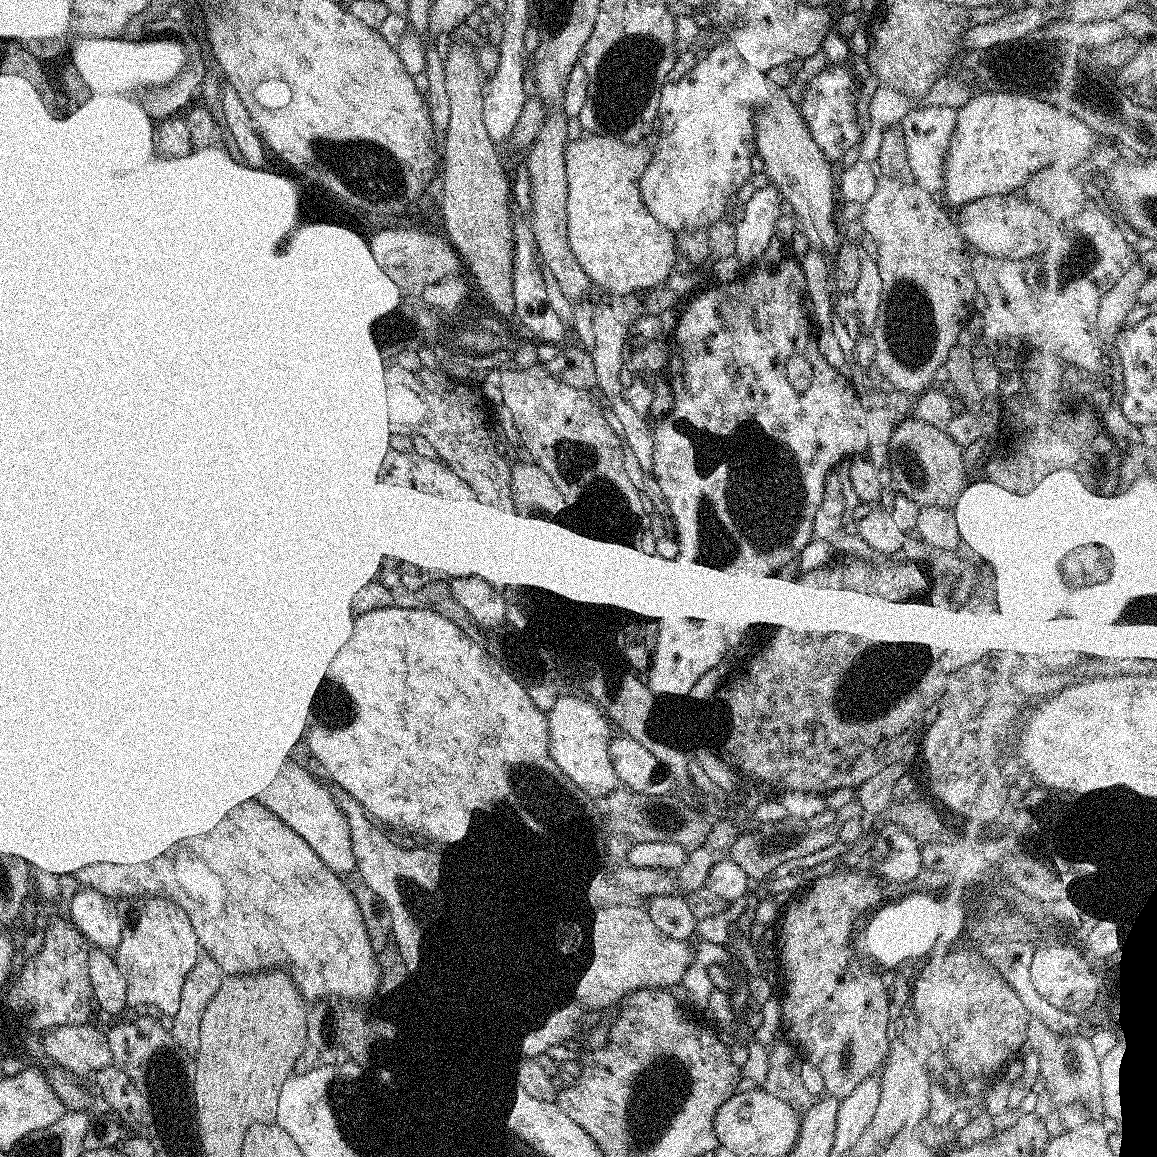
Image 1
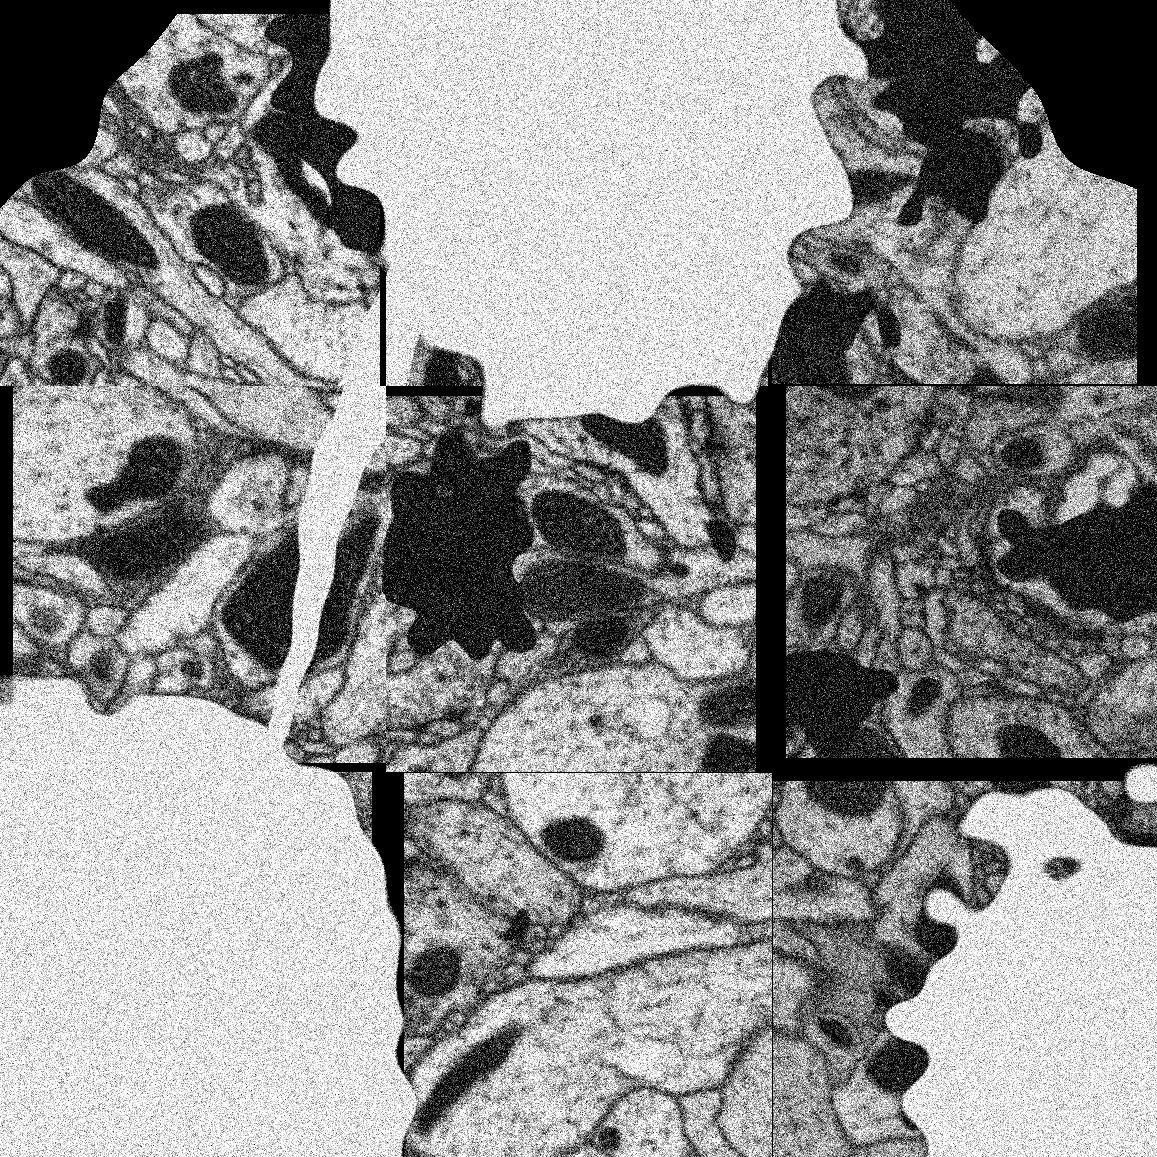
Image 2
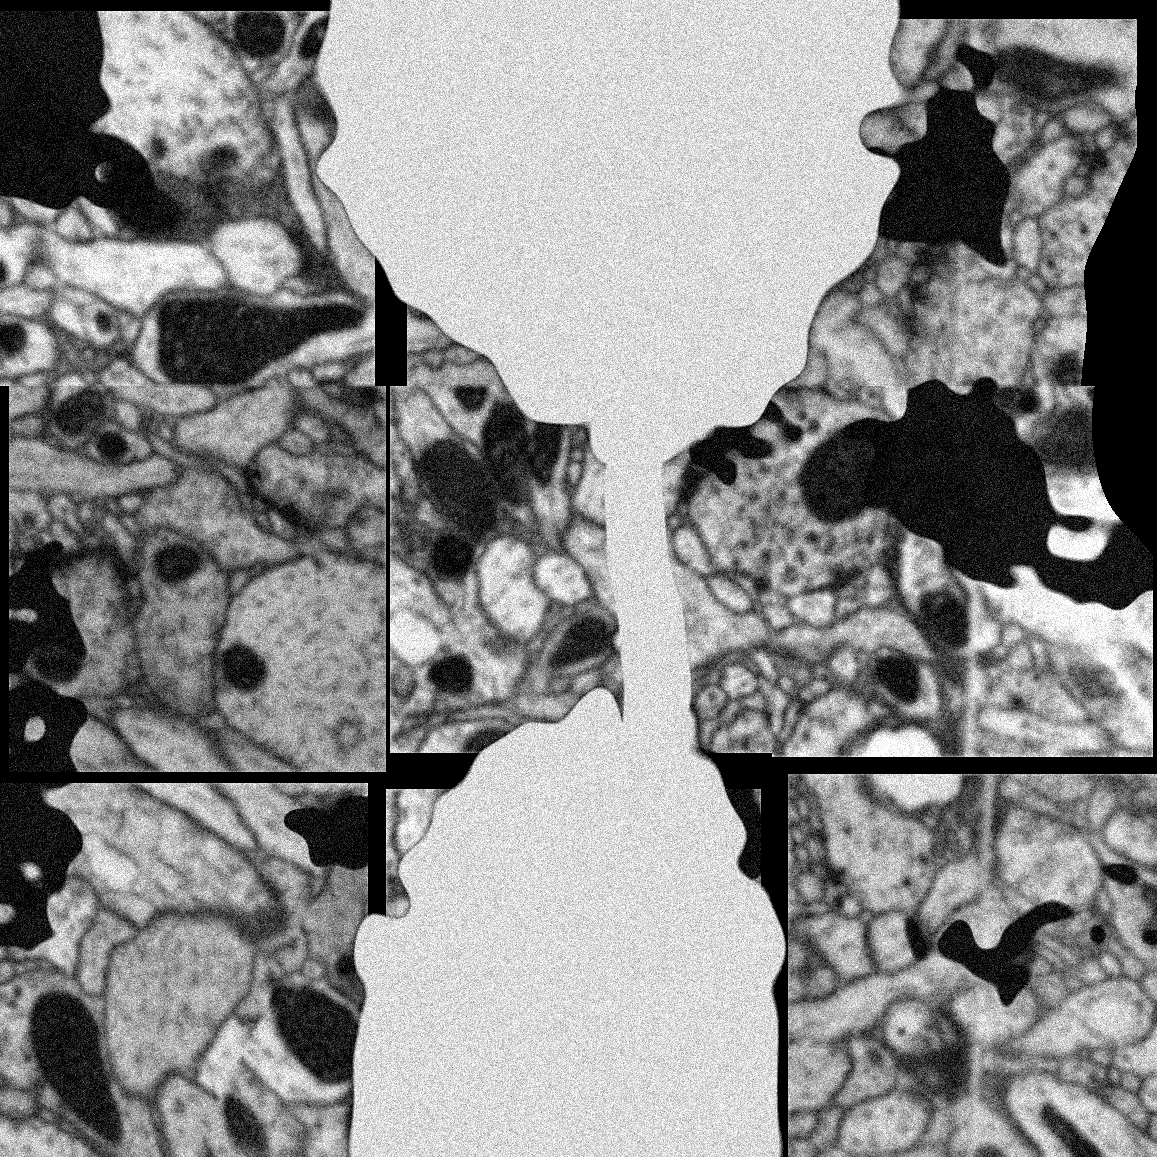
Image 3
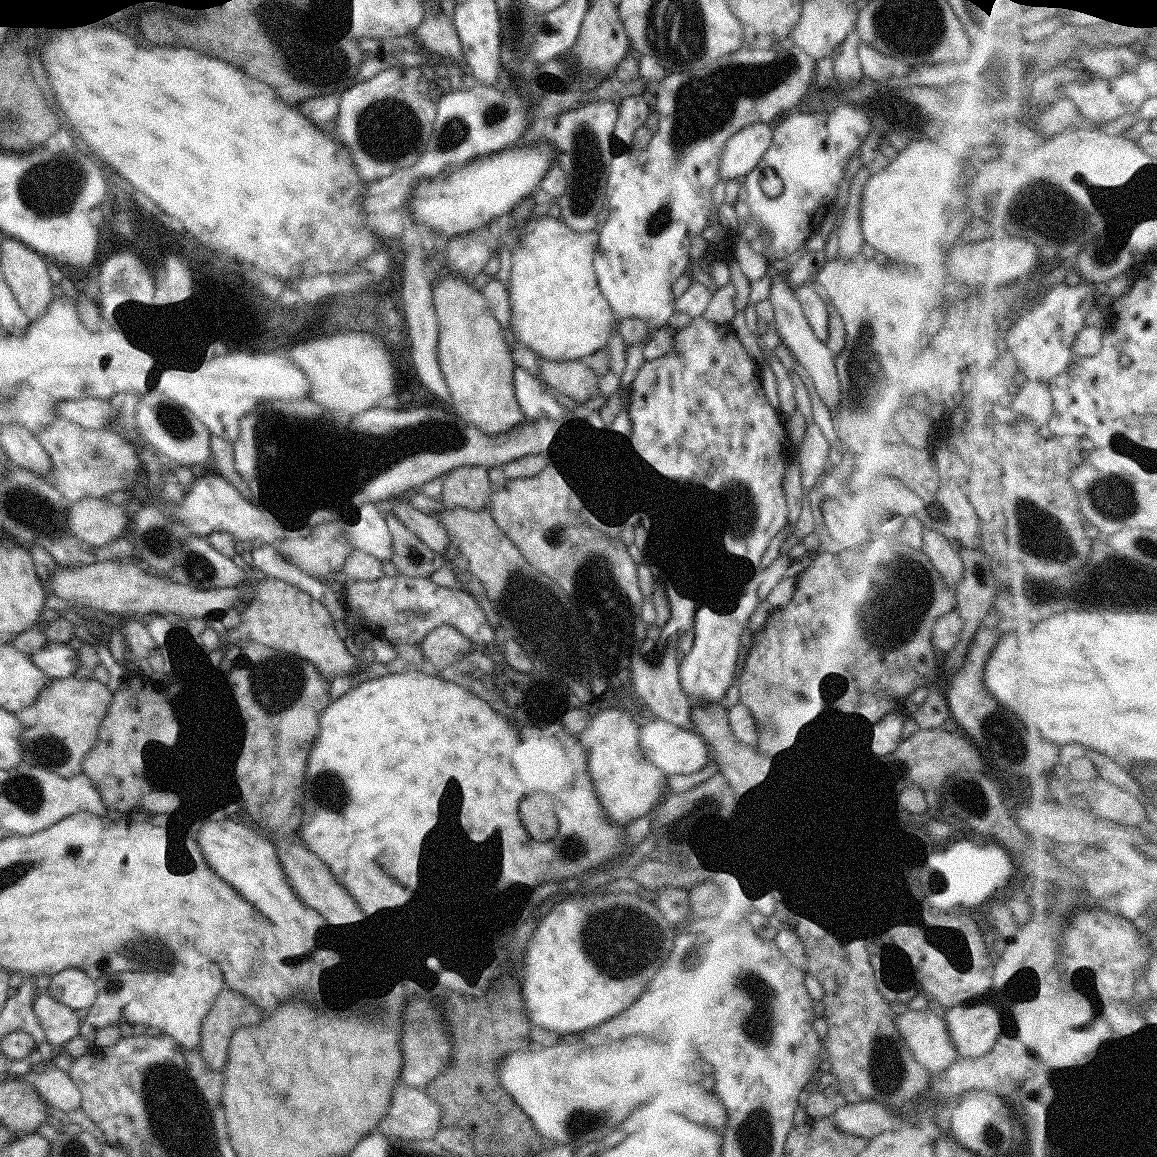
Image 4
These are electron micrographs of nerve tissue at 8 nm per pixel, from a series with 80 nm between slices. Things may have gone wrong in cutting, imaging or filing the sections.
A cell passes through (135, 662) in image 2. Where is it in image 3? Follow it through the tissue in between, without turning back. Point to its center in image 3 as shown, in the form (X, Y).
(21, 301)

